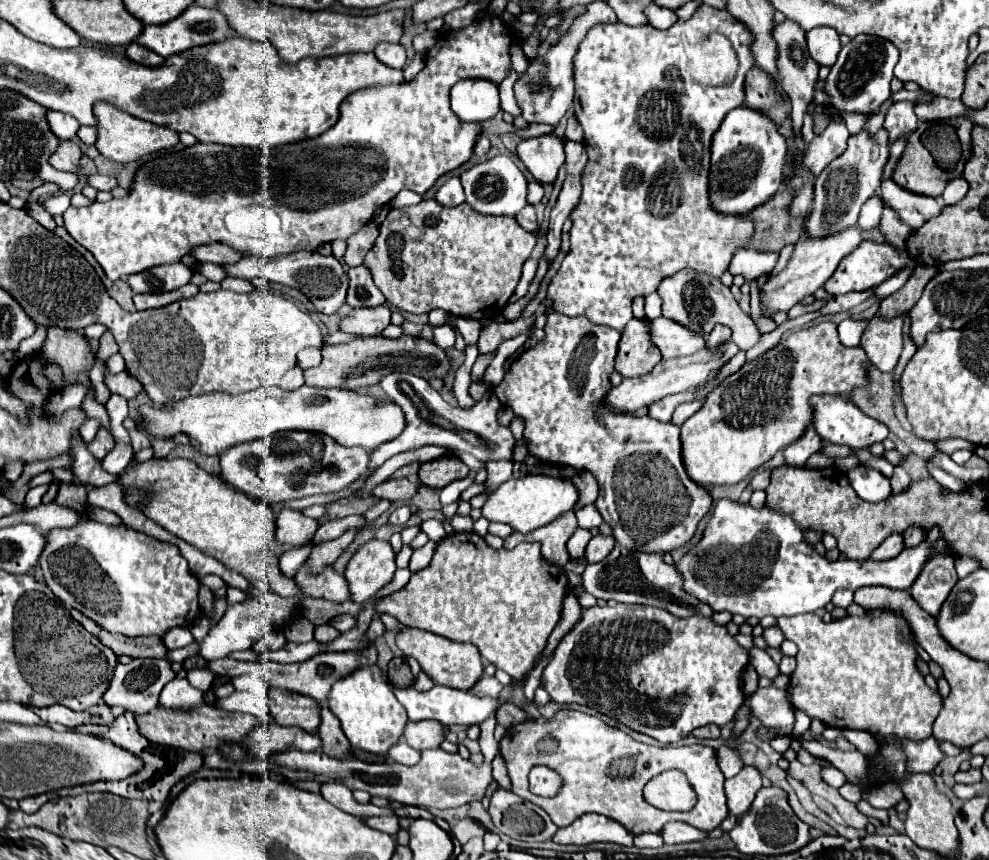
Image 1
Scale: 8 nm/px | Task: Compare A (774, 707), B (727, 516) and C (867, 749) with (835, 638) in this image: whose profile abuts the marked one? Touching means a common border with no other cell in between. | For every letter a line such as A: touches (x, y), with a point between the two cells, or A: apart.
A: touches (789, 700)
B: touches (795, 614)
C: touches (871, 735)

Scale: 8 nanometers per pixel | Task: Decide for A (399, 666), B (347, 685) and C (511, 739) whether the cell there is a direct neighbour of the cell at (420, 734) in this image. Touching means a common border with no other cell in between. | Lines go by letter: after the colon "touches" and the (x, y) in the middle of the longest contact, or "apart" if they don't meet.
A: apart
B: touches (404, 729)
C: apart

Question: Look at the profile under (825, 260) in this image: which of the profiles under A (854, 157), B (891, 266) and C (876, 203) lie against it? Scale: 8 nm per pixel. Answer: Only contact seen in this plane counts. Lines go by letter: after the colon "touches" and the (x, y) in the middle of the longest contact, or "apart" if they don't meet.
A: touches (829, 234)
B: touches (840, 261)
C: touches (860, 227)

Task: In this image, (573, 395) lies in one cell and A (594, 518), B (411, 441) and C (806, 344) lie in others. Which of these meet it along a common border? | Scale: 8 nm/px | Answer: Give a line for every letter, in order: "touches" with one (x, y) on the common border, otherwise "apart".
A: touches (599, 512)
B: touches (497, 397)
C: touches (684, 463)

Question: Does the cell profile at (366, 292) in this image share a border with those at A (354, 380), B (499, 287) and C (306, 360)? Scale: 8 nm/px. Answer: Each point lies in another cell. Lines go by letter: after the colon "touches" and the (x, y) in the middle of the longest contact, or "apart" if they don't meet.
A: apart
B: touches (375, 282)
C: apart

